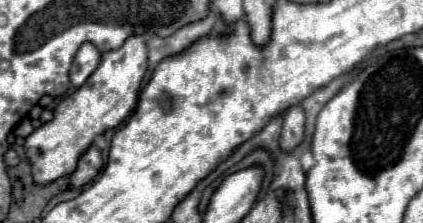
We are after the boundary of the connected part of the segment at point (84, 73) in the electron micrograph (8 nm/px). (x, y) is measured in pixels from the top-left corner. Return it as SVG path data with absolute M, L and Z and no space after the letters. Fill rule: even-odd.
M90 42L82 44L74 62L72 62L72 68L70 68L72 86L80 88L86 82L86 78L96 70L98 62L100 62L100 52Z

